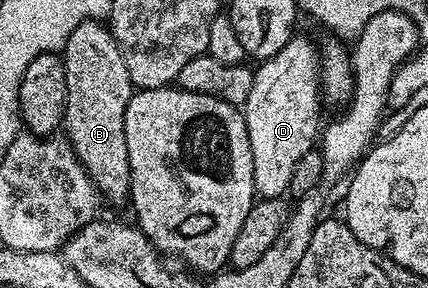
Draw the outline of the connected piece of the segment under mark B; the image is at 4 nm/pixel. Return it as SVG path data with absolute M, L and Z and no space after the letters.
M89 19L72 29L62 60L68 81L66 112L62 118L64 138L72 145L103 200L125 204L130 197L130 166L128 141L124 141L124 113L132 84L120 45L105 22Z

